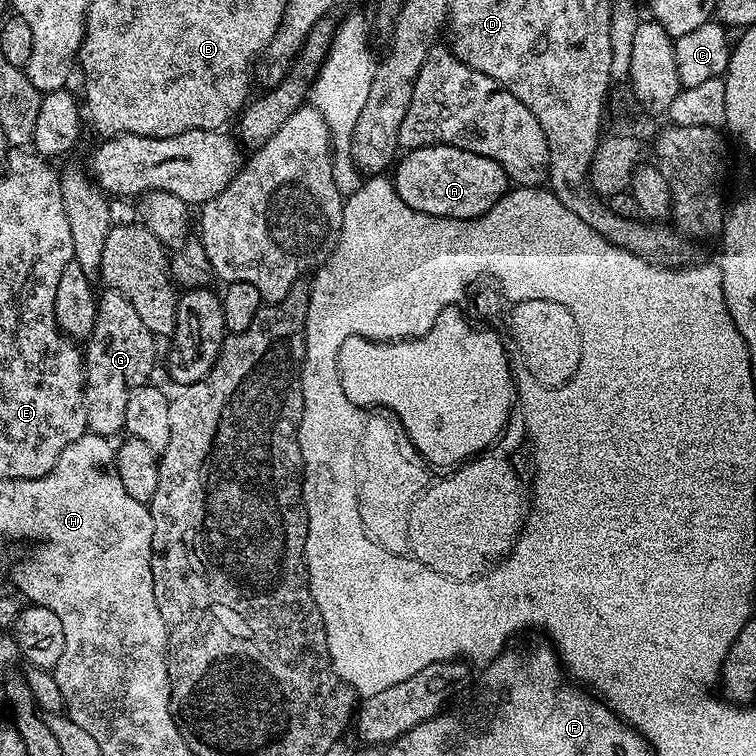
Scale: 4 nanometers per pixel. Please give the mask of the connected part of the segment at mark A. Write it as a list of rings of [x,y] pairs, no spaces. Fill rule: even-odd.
[[[431,144],[425,148],[413,148],[405,156],[408,157],[404,161],[401,159],[394,168],[396,192],[406,206],[431,216],[472,220],[493,211],[510,188],[508,176],[498,162],[465,148]]]

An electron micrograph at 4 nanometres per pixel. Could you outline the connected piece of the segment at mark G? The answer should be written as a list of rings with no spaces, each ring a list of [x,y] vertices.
[[[104,290],[99,293],[96,302],[96,321],[91,339],[87,341],[83,349],[84,357],[84,405],[86,406],[86,418],[88,419],[89,429],[95,435],[115,437],[116,431],[121,431],[126,422],[126,402],[130,402],[130,394],[133,388],[140,388],[149,383],[152,367],[156,364],[156,344],[157,337],[138,318],[138,310],[120,292]]]

